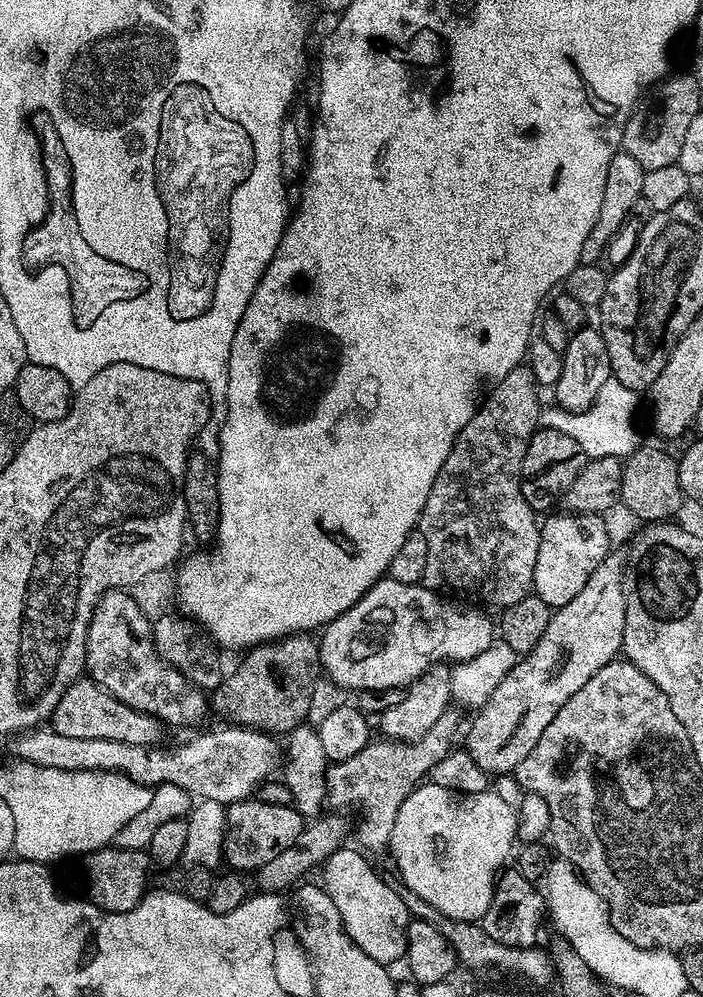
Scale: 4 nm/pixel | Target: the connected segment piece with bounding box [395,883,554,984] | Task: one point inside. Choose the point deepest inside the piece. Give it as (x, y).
(474, 948)

